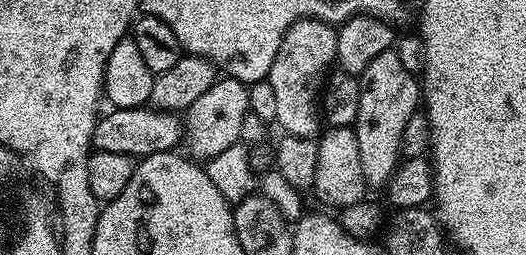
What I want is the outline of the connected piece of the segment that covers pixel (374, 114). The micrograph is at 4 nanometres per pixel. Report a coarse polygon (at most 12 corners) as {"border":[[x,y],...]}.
{"border":[[396,49],[359,75],[366,187],[388,187],[419,82]]}

